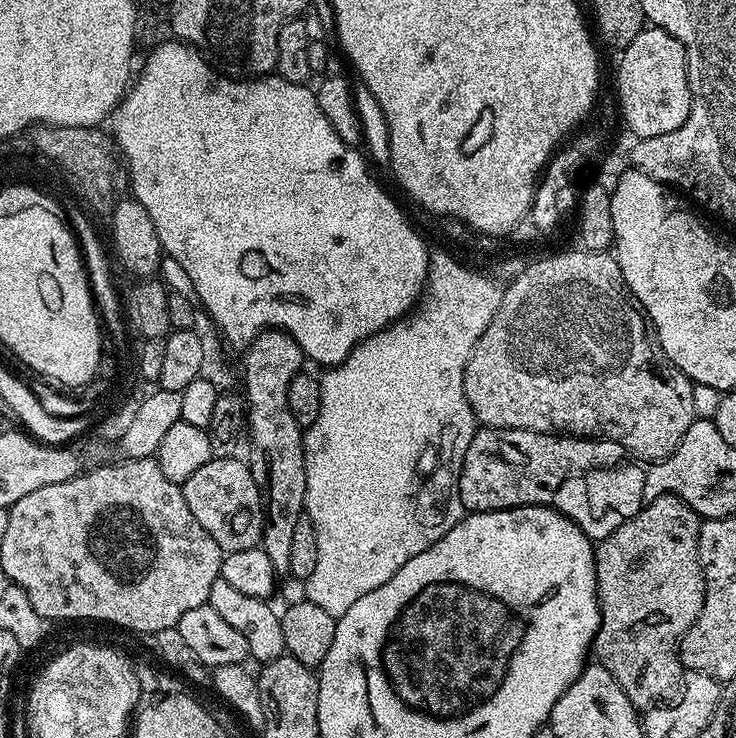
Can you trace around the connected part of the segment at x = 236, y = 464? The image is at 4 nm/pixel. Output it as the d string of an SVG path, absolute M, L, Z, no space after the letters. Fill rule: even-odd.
M213 456L206 466L194 470L190 478L182 485L186 506L202 530L218 542L220 551L227 554L234 550L250 550L257 547L264 539L264 503L260 501L260 491L254 482L254 474L243 459L236 456L218 458Z

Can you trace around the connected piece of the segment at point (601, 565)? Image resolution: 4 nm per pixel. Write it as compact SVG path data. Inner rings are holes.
M663 494L647 501L634 518L622 522L614 534L595 545L596 597L600 603L600 625L594 641L595 659L622 686L626 698L637 710L659 705L660 700L682 680L680 642L704 605L704 571L698 554L702 517L675 494Z

